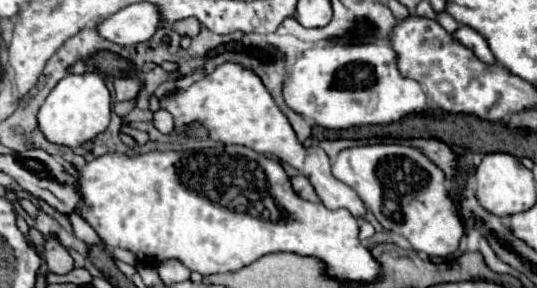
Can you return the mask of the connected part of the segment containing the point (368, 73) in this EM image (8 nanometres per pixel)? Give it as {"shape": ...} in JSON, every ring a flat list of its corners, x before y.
{"shape":[[365,43,365,45,331,45,331,47,313,47,307,49,285,75,283,81,283,99,299,115,315,119,317,125,325,129,351,129,365,125,389,125,401,121,409,115,421,115,431,111,431,103,423,93,419,83,405,81,399,75,395,63,395,51,389,43]]}

